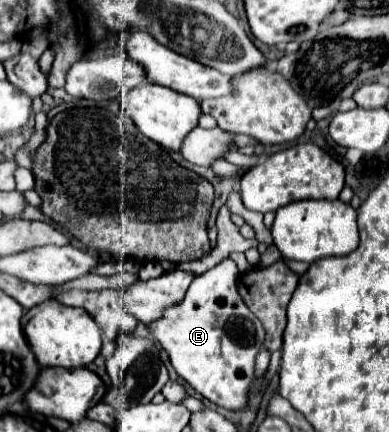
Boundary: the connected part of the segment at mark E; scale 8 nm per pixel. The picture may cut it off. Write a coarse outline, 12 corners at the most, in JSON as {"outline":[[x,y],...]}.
{"outline":[[232,258],[150,324],[200,396],[246,410],[262,322]]}

